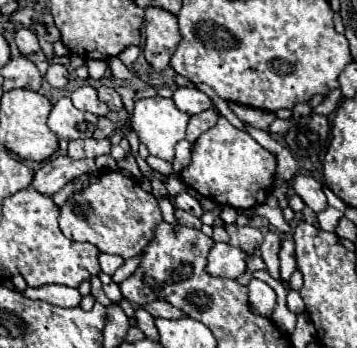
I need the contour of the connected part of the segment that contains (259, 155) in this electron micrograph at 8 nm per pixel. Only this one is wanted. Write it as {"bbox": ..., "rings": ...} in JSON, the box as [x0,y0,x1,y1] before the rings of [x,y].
{"bbox":[181,118,277,208],"rings":[[[219,118],[219,122],[203,132],[193,144],[193,158],[181,172],[181,180],[201,196],[223,206],[253,208],[255,204],[263,204],[269,196],[275,168],[277,160],[271,152],[259,146],[247,132],[231,126],[227,118]]]}

